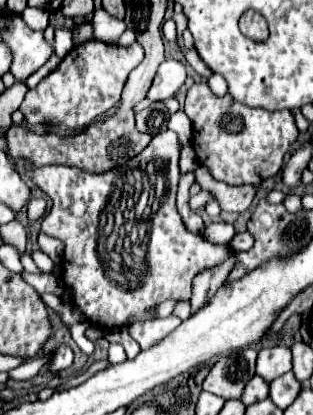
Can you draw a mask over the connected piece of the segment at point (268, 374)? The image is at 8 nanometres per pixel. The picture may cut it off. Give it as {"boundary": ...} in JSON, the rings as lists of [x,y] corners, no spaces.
{"boundary":[[[272,347],[272,349],[262,349],[256,359],[256,373],[264,381],[272,381],[292,369],[290,363],[290,347]]]}

